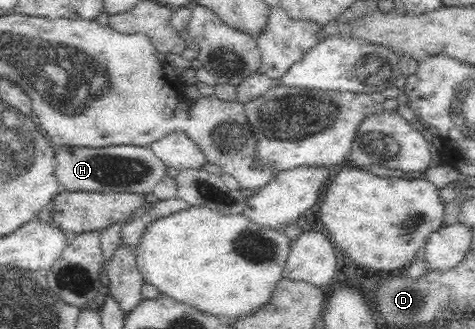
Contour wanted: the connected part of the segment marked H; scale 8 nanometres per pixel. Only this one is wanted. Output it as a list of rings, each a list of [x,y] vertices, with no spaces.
[[[101,146],[100,148],[55,148],[55,175],[65,191],[79,193],[133,192],[152,194],[155,186],[167,177],[167,166],[150,146]]]

